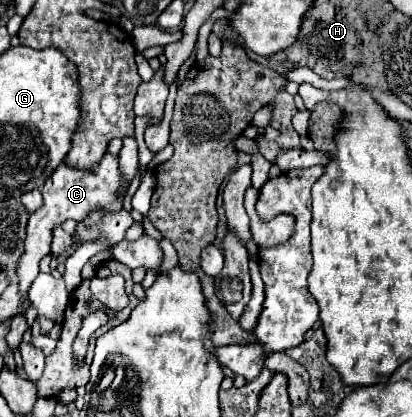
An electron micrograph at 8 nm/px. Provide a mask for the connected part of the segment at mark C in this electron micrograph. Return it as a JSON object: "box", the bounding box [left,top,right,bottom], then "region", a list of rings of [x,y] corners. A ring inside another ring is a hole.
{"box":[17,154,127,294],"region":[[[105,154],[95,168],[81,170],[73,168],[67,162],[61,162],[53,174],[43,184],[43,206],[35,210],[35,214],[29,216],[27,224],[27,240],[25,240],[25,254],[19,262],[17,274],[19,274],[19,290],[25,294],[31,286],[31,282],[39,274],[39,260],[49,254],[53,228],[61,226],[65,220],[81,222],[89,212],[93,210],[105,210],[105,212],[119,212],[123,208],[123,188],[127,186],[127,180],[119,174],[119,158],[115,154]]]}

